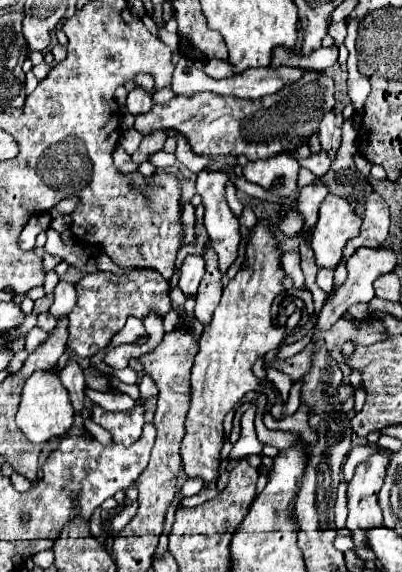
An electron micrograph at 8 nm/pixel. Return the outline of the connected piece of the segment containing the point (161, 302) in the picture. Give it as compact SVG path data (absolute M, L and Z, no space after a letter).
M152 268L132 270L128 276L116 276L110 272L86 274L76 284L78 302L76 302L74 310L70 312L70 326L68 326L70 348L80 358L88 358L88 356L100 352L102 348L106 348L112 334L118 332L126 324L128 316L142 318L150 310L158 310L164 316L172 304L168 290L170 290L168 280L164 280L160 276L160 272L156 272Z

